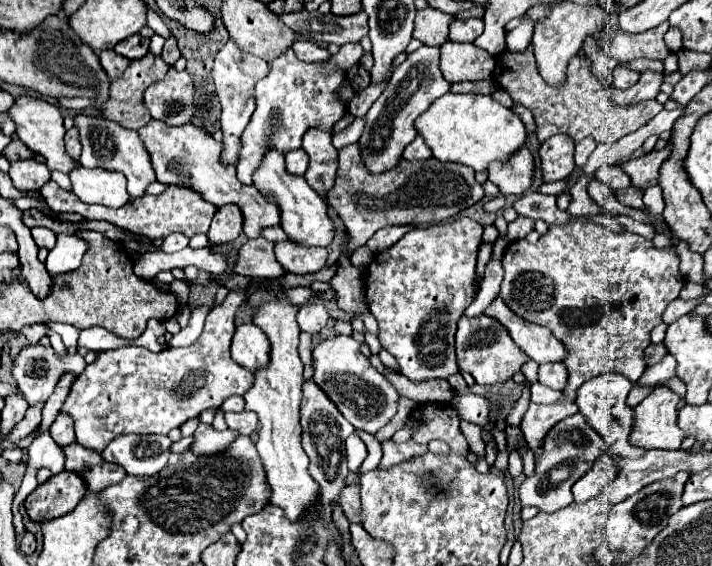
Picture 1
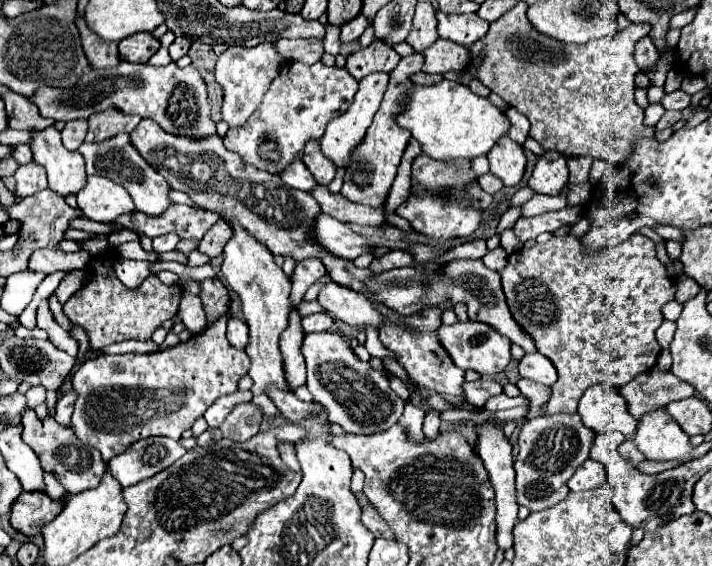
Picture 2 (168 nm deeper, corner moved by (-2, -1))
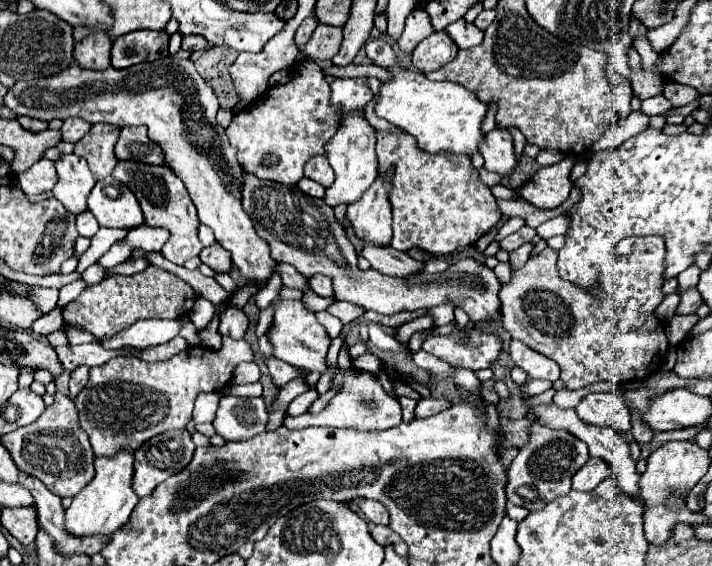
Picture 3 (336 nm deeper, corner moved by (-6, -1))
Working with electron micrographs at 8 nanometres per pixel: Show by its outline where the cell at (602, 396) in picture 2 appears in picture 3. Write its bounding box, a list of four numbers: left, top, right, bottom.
[575,392,631,432]

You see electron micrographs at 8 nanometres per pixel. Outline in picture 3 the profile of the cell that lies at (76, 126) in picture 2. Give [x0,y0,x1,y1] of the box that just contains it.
[61,118,91,144]

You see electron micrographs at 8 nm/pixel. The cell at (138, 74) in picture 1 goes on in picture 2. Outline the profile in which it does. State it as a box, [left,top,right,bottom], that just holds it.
[85,108,141,142]

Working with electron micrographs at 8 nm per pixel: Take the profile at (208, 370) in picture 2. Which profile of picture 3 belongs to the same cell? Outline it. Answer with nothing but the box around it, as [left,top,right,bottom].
[73,336,253,456]

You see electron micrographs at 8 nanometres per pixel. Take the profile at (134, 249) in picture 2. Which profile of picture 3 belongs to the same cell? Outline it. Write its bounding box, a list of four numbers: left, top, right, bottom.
[113,162,203,264]

